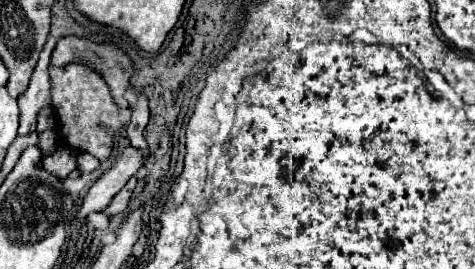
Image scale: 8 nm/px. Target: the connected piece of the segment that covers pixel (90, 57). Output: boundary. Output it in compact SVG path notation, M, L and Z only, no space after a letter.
M67 35L57 43L51 55L51 65L63 67L69 63L81 63L101 71L101 75L105 75L105 81L111 87L115 103L123 109L127 107L123 93L129 87L133 63L123 51L113 49L111 45L97 45L87 39L77 39L73 35Z

